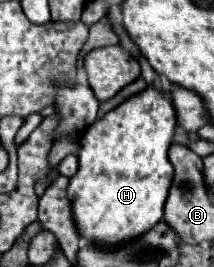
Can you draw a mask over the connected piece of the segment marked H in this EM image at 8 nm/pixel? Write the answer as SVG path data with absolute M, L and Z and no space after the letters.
M146 86L142 92L130 96L120 106L106 112L104 118L96 120L92 128L84 132L78 152L80 168L70 178L68 198L72 200L76 228L88 242L102 242L110 246L120 244L132 240L134 236L140 236L156 222L160 222L160 218L164 216L166 192L174 174L168 160L168 148L172 144L176 124L176 110L170 96L154 86Z

